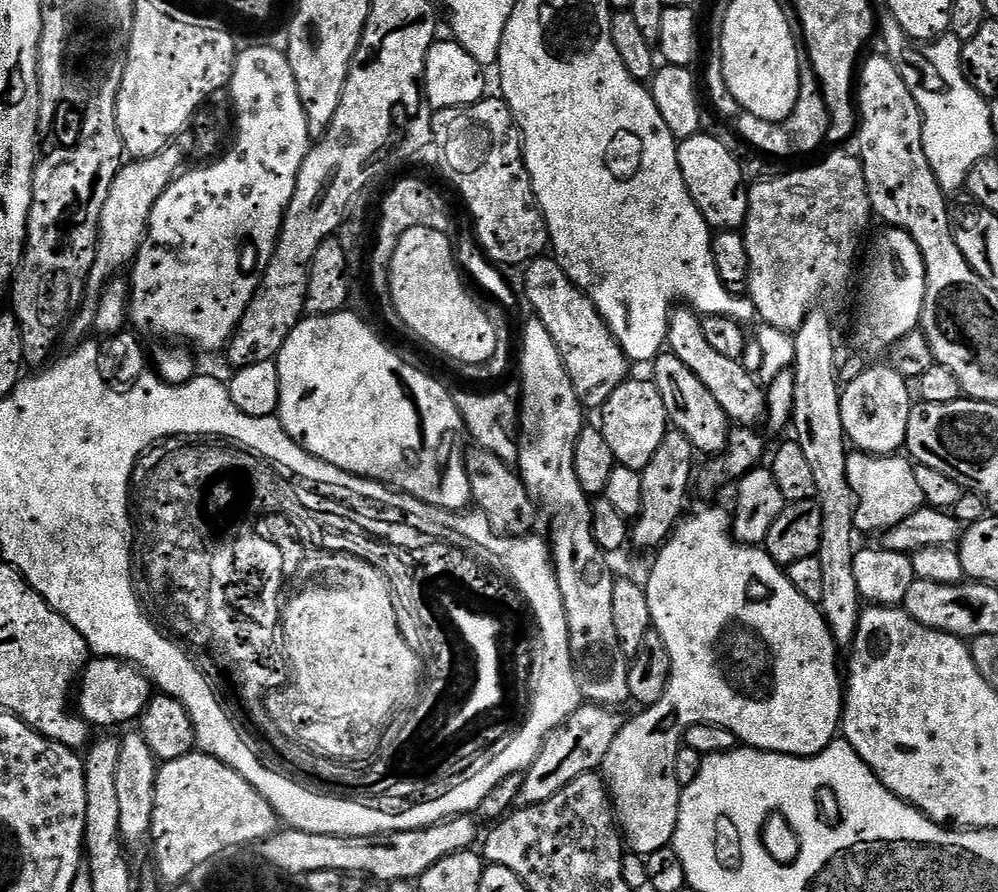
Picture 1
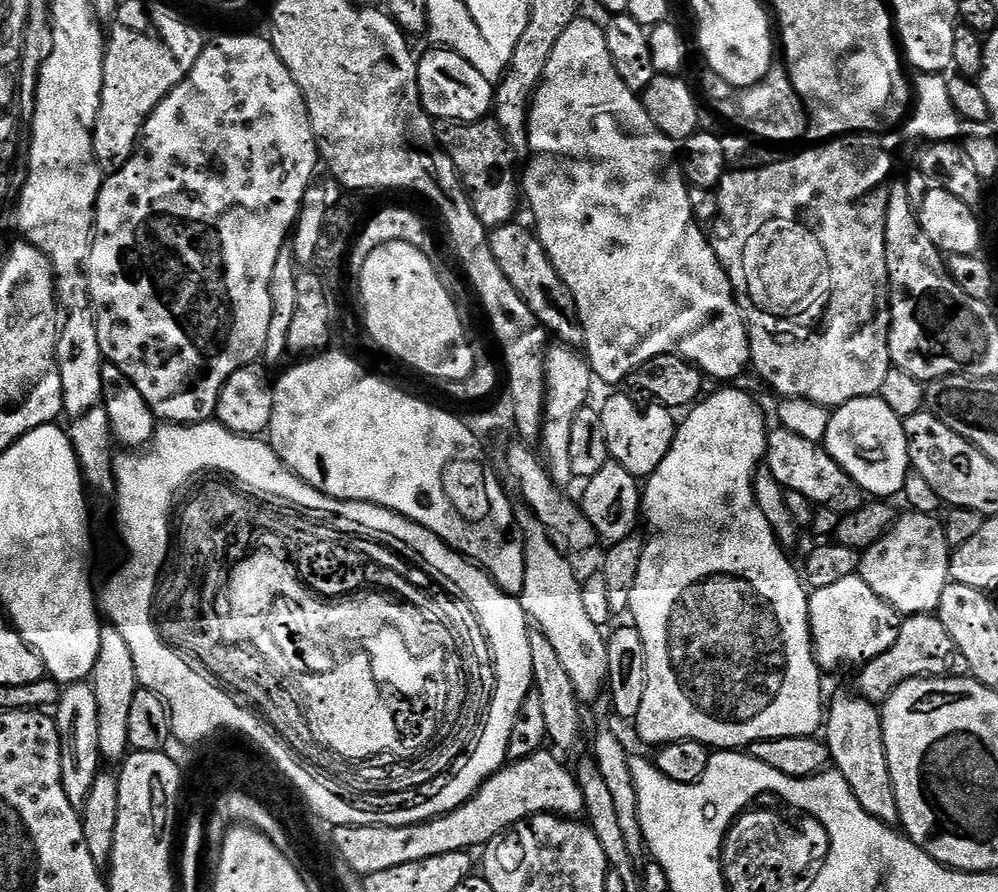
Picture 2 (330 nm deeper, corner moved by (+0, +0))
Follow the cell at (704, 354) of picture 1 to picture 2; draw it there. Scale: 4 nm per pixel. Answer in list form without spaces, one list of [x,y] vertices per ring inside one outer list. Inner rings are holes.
[[[777,427],[769,431],[766,467],[770,474],[774,474],[774,478],[778,478],[784,489],[802,494],[812,505],[821,509],[847,514],[858,511],[866,503],[865,493],[849,478],[846,470],[838,466],[838,462],[834,462],[834,458],[823,444],[806,442],[806,438],[798,438],[785,428]]]

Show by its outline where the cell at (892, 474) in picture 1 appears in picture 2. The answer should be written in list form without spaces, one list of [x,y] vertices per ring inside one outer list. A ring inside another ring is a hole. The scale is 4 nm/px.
[[[909,511],[907,515],[901,515],[874,546],[863,549],[858,573],[878,598],[891,604],[904,618],[935,613],[942,602],[942,590],[950,583],[950,549],[943,523],[921,512]]]

